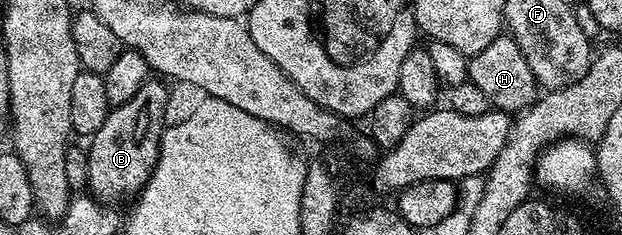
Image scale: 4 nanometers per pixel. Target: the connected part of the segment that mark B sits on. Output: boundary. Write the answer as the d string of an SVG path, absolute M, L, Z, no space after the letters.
M150 79L142 87L138 87L138 95L126 103L109 108L106 123L98 127L98 131L90 139L87 146L89 159L88 189L91 196L101 203L116 203L112 201L131 202L141 191L144 184L152 178L152 170L156 168L160 158L160 147L164 133L164 108L168 105L168 89L160 79Z

